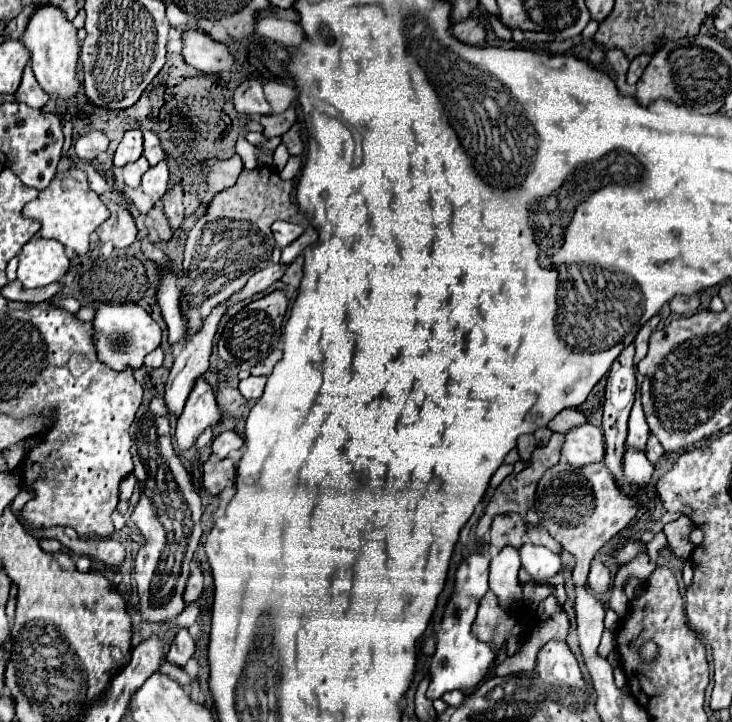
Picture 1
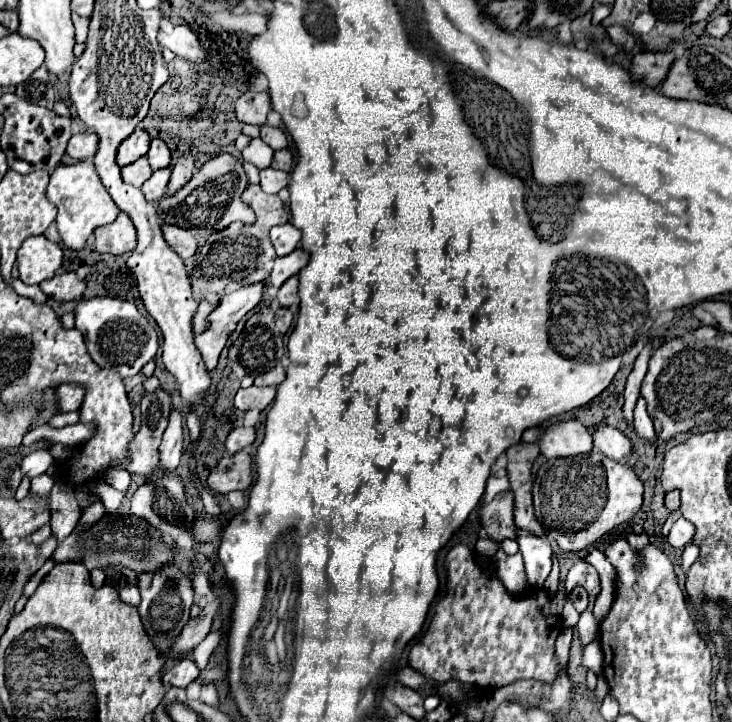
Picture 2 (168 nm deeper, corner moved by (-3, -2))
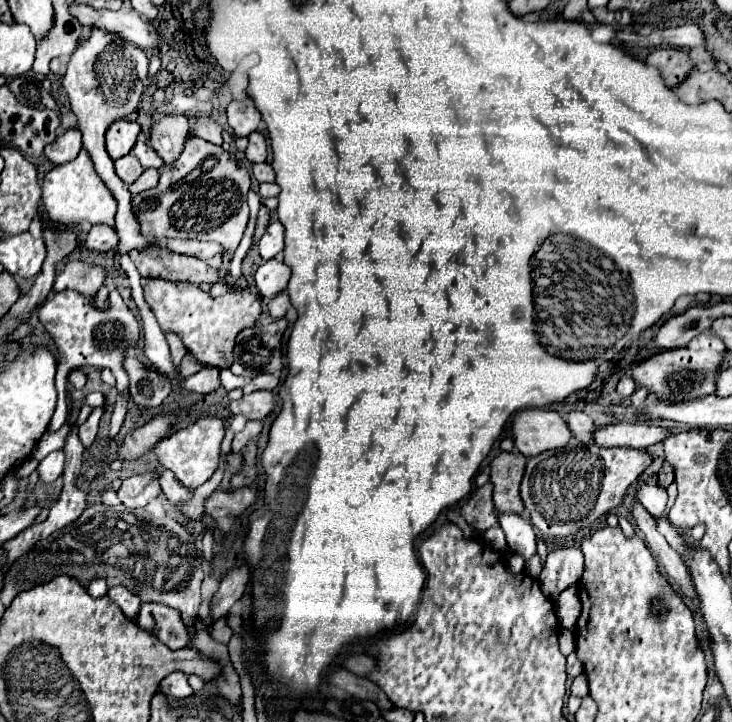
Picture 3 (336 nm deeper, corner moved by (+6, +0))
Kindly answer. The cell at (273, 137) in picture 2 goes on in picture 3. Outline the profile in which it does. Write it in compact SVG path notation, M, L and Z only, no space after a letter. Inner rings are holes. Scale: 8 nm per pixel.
M253 131L249 135L249 147L245 151L247 159L251 163L261 163L267 159L267 141L265 141L265 135L259 133L259 131Z

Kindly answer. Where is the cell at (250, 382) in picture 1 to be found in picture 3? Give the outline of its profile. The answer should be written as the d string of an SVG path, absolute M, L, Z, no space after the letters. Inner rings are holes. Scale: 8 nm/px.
M257 391L243 395L237 401L231 401L229 411L233 415L241 413L245 419L265 419L273 409L273 393L271 391Z

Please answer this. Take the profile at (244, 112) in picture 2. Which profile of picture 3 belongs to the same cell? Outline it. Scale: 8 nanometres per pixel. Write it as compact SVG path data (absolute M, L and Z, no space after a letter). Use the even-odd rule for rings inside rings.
M245 97L243 101L229 103L227 119L237 137L247 137L251 131L257 129L261 115L259 115L255 103L251 103L251 97Z

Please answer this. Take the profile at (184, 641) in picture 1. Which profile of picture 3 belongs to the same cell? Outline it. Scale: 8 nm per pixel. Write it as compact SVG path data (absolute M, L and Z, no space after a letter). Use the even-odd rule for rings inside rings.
M171 673L161 681L161 691L167 697L175 697L175 699L183 699L189 697L193 693L191 685L187 683L187 675L185 673Z

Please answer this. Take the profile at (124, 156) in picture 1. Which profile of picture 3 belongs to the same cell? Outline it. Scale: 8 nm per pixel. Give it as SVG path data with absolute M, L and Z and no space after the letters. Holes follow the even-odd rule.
M117 121L107 129L107 153L111 155L111 159L119 159L123 155L127 155L137 137L141 133L141 127L137 123L131 121Z

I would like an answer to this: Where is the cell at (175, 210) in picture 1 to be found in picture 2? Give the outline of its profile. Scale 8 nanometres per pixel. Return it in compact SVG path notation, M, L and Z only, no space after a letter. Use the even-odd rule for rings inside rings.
M184 153L182 157L178 157L178 161L172 167L168 193L176 193L176 189L180 189L180 185L188 183L192 173L194 173L194 157L190 153Z

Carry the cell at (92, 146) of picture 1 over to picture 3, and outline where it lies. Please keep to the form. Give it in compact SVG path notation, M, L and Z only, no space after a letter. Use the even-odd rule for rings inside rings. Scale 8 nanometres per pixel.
M79 129L65 131L51 145L45 147L45 155L57 165L75 159L79 151L81 151L81 131Z

